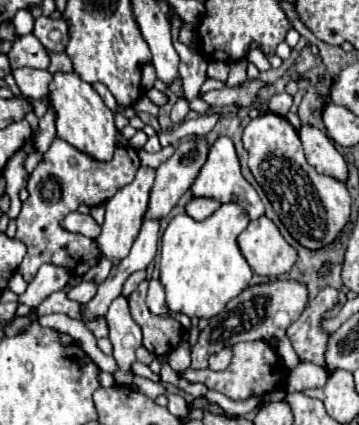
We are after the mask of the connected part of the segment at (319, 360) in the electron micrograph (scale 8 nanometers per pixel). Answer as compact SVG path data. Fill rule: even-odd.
M328 286L320 290L316 298L310 300L310 304L300 314L300 318L287 329L287 336L294 352L302 360L310 360L312 364L326 368L324 352L326 352L326 342L330 334L322 330L320 323L322 316L336 306L338 306L338 290Z

